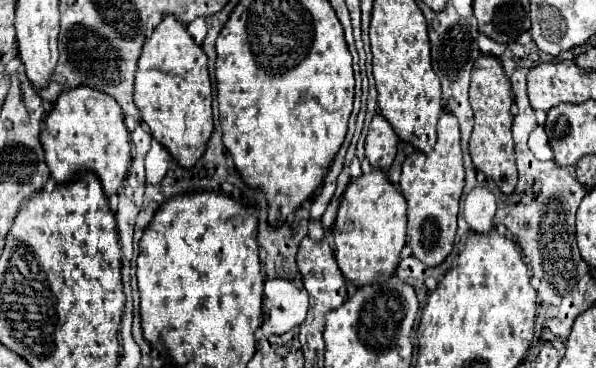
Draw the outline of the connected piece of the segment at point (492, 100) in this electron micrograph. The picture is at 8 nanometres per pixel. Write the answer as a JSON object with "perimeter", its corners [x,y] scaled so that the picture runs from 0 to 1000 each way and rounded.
{"perimeter":[[[807,147],[797,163],[797,185],[790,190],[790,239],[787,239],[790,288],[797,304],[797,342],[787,375],[787,413],[790,435],[800,462],[814,478],[827,484],[831,500],[844,527],[857,527],[867,500],[867,457],[864,457],[864,413],[861,413],[861,375],[857,375],[857,223],[844,196],[844,179],[834,152]]]}

